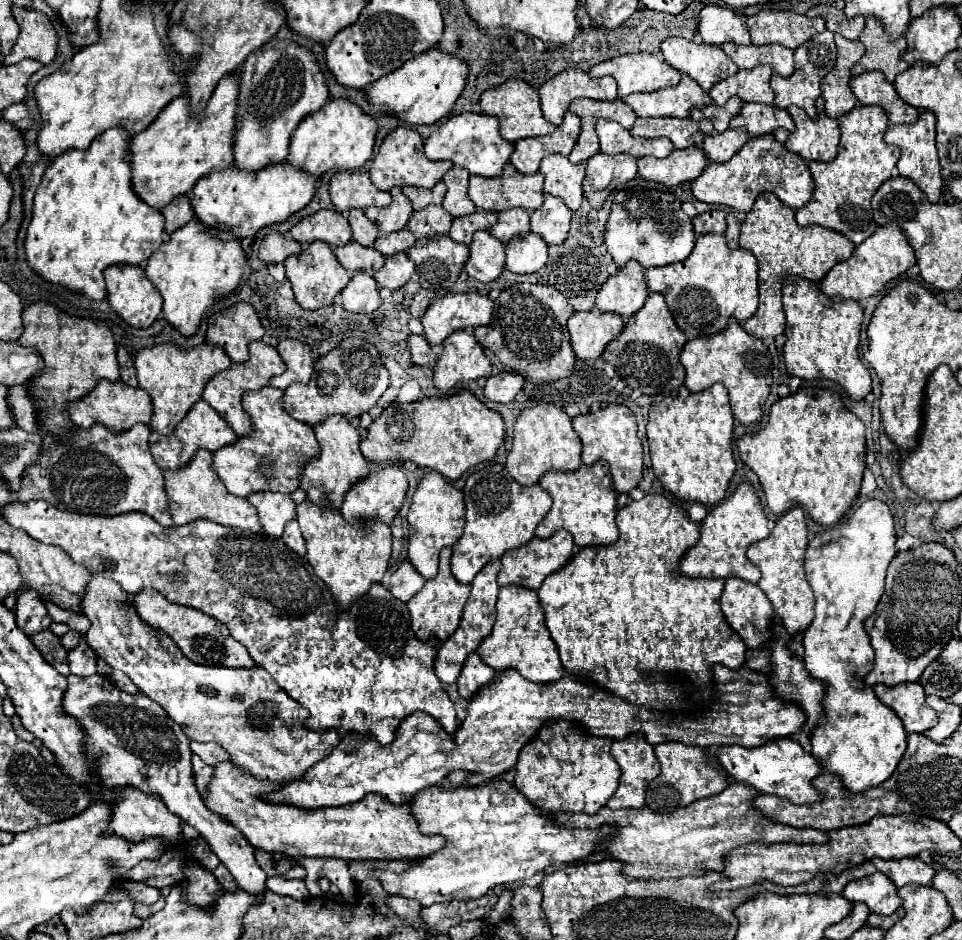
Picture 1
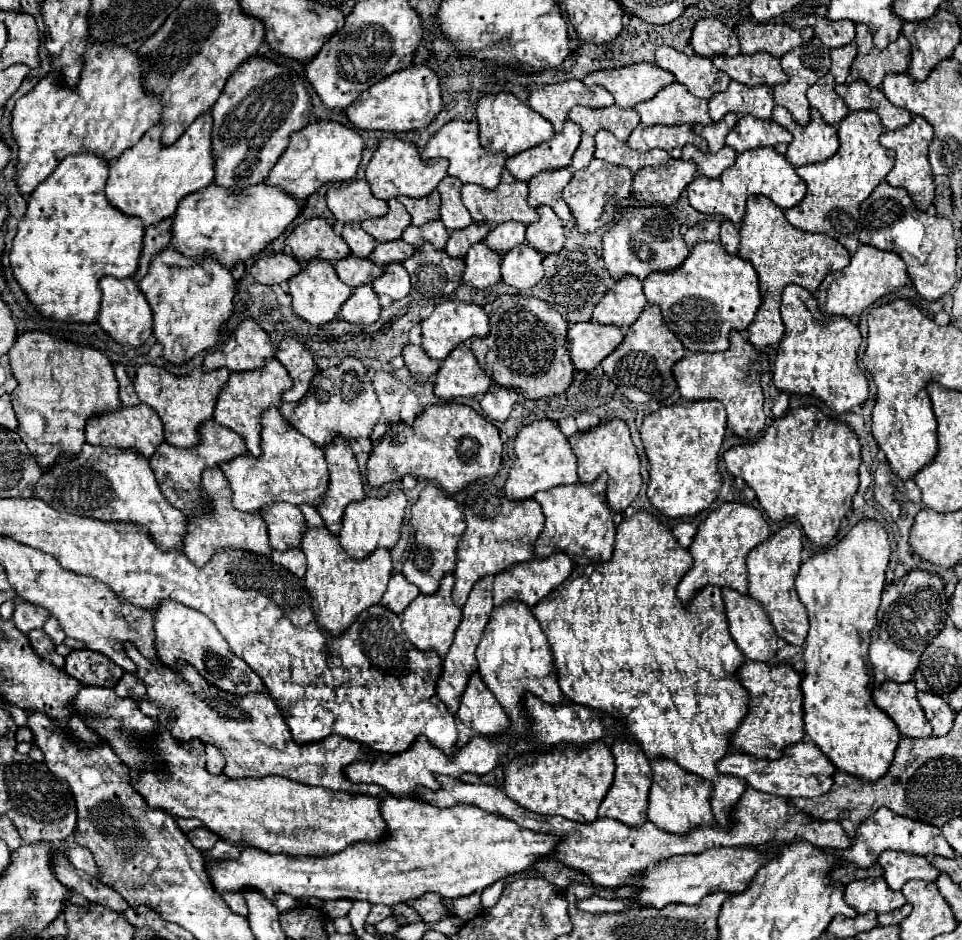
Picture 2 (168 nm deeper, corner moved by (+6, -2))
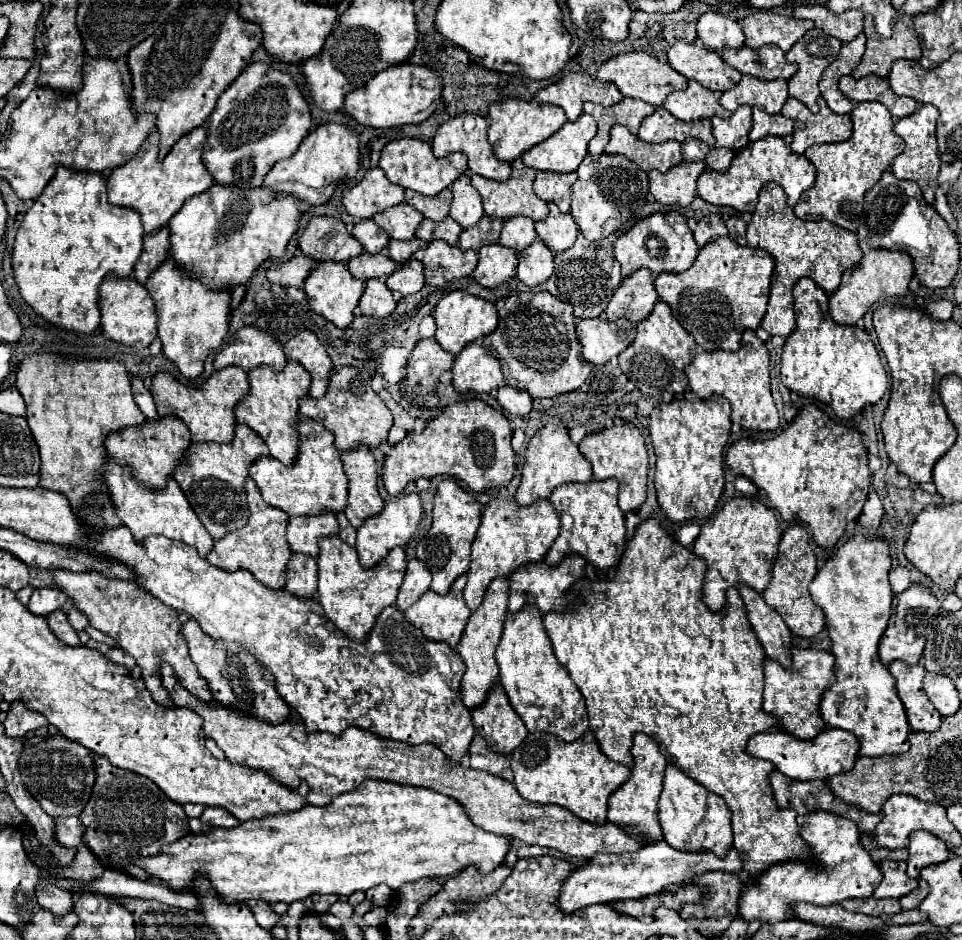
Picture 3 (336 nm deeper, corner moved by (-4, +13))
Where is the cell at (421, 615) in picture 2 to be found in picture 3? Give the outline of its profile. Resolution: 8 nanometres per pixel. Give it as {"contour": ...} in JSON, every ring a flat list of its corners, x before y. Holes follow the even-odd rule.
{"contour":[[460,575,460,577,452,583,452,587,450,587,450,591,448,591,446,595,438,595,438,593,434,593,432,589,428,589,412,607,408,607,408,609,404,611,406,619,408,619,414,627,422,629,422,633,424,633,428,639,444,641,444,643,448,643,452,649,456,649,456,645,458,645,458,641,460,641,460,635,462,635,462,631,464,631,464,627,466,627,466,623,468,623,468,617,470,617,470,609,468,609,464,597,462,597,464,585,466,585,466,575]]}

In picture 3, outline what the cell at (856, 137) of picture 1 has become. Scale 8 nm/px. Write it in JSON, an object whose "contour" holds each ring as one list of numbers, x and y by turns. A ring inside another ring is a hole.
{"contour":[[856,103,852,113,854,133,844,143,812,145,804,155,816,167,816,183,812,189,804,191,794,205,794,213,800,219,828,219,848,231,856,231,860,225,864,193,874,187,890,163,904,151,904,141,892,131,892,115,884,105,876,103]]}

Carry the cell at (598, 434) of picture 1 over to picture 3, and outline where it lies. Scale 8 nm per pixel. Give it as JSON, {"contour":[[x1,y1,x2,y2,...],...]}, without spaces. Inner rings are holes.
{"contour":[[624,421,622,425,612,425,612,427,600,429,596,433,586,435,578,447,580,447,580,453,592,463,594,479,616,477,620,481,618,499,620,499,620,509,624,513,636,511,644,503,646,475,648,475,648,453,646,453,644,437,636,425]]}

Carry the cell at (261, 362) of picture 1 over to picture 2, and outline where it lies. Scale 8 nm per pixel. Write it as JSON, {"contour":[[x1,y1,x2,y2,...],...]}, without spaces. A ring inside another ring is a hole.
{"contour":[[272,358,266,360,266,366,262,370,252,370,252,372,238,372,238,374,230,374,228,384,224,386,222,394,218,396,218,404,214,408,214,420,218,424,222,424,224,428,234,430,236,434,240,434,248,446,248,452,252,456,260,456,262,448,260,448,260,418,262,412,268,408,280,408,282,404,282,394,286,390,292,388,292,380,290,374,286,372,286,368,282,368,282,364]]}

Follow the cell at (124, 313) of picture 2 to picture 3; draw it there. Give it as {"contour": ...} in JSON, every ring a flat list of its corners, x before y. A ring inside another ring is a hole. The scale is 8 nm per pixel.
{"contour":[[108,273,100,285,100,313,102,313,102,333,118,343,126,343,132,347,146,347,158,335,158,315,156,305,152,303,146,287,134,277,116,277,116,273]]}

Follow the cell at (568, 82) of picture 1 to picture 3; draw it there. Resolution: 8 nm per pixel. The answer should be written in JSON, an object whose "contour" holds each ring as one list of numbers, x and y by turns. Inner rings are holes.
{"contour":[[568,71,556,83,540,89,536,93,538,103,554,103,566,111,568,121,576,121,582,113,584,101,594,101,602,105,614,105,622,99,622,93,610,81,600,81,588,73]]}

